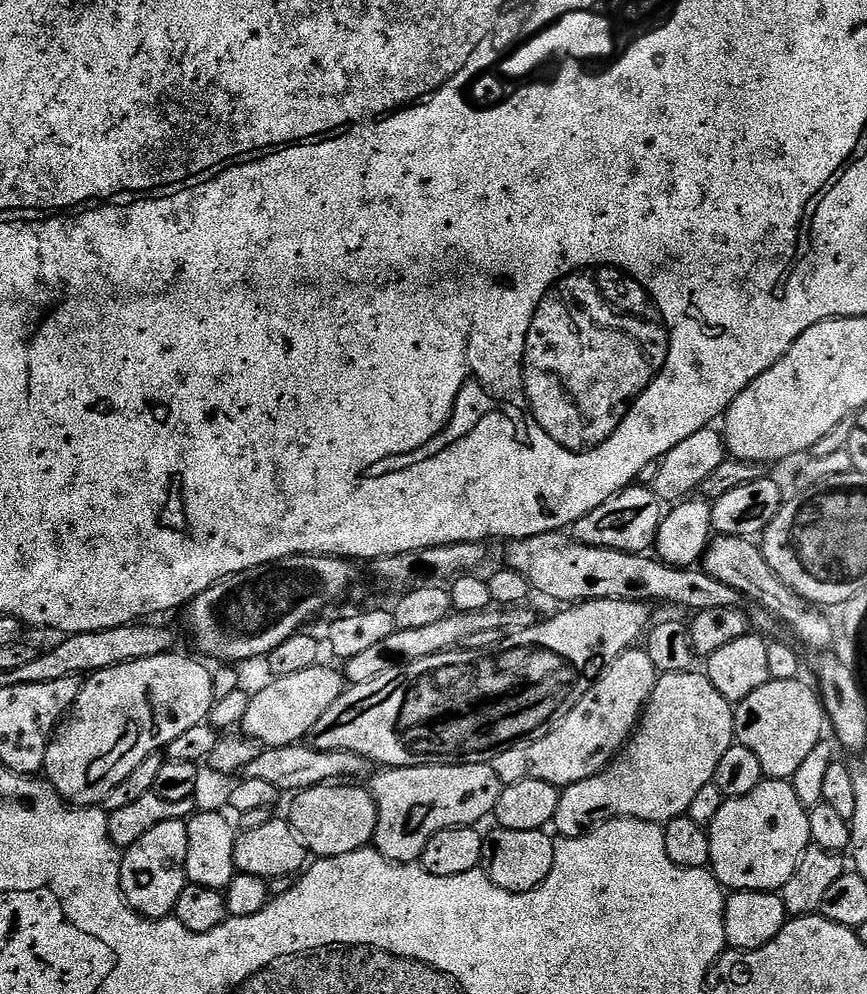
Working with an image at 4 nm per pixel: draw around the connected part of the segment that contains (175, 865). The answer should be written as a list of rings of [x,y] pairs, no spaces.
[[[171,820],[146,830],[134,846],[123,849],[120,861],[120,891],[127,898],[129,906],[140,916],[149,920],[163,920],[176,910],[178,894],[182,894],[188,883],[186,874],[186,846],[188,826],[183,820]]]

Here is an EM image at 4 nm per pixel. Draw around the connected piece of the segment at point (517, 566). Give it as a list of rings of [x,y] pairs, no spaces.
[[[563,531],[547,532],[521,540],[510,540],[503,545],[504,560],[507,567],[512,568],[522,578],[526,578],[529,589],[533,593],[541,592],[552,600],[561,600],[561,605],[575,606],[582,600],[638,600],[641,602],[659,602],[660,604],[677,604],[693,613],[715,608],[734,608],[741,603],[742,595],[717,578],[704,572],[699,567],[675,568],[673,564],[666,564],[652,554],[638,552],[619,552],[613,548],[599,548],[586,546],[575,539],[567,540]]]

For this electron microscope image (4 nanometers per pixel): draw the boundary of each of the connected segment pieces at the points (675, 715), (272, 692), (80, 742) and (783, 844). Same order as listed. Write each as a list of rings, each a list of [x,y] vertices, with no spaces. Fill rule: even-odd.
[[[693,670],[691,672],[665,672],[657,675],[656,685],[650,694],[647,704],[644,706],[643,713],[640,717],[639,724],[636,725],[631,736],[628,737],[627,744],[616,753],[613,761],[608,767],[603,768],[598,774],[594,774],[590,778],[586,778],[582,782],[574,782],[568,788],[563,789],[560,793],[560,801],[558,802],[558,810],[554,821],[554,828],[560,831],[561,837],[566,836],[583,836],[585,832],[596,827],[597,824],[603,824],[606,820],[645,820],[651,824],[659,824],[661,826],[668,821],[678,818],[687,813],[690,802],[694,802],[698,790],[702,790],[702,786],[713,783],[718,770],[718,762],[722,762],[722,754],[726,754],[726,750],[730,750],[730,746],[736,740],[736,713],[734,706],[726,698],[722,698],[722,694],[718,694],[718,690],[714,690],[714,686],[708,681],[707,675],[703,671]]]
[[[321,662],[310,670],[301,670],[299,674],[269,679],[269,684],[248,701],[246,718],[242,721],[243,735],[254,738],[265,748],[301,743],[314,722],[334,706],[346,687],[345,673],[341,669],[339,672],[336,668],[327,668],[326,664]]]
[[[176,655],[119,664],[91,673],[81,683],[78,698],[42,752],[43,775],[63,800],[73,806],[103,805],[106,794],[132,773],[142,758],[167,749],[178,734],[207,721],[214,703],[209,665]]]
[[[765,778],[761,784],[754,786],[750,794],[742,794],[725,799],[722,810],[718,810],[718,815],[714,817],[714,822],[709,824],[708,841],[710,842],[710,871],[716,877],[716,881],[725,889],[738,892],[774,892],[779,893],[790,882],[790,878],[798,870],[800,859],[804,856],[804,851],[812,844],[812,835],[810,834],[810,822],[808,821],[808,808],[806,804],[800,801],[798,793],[792,789],[793,785],[786,780],[769,780]]]

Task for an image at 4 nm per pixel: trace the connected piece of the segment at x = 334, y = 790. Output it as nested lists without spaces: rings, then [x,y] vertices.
[[[325,782],[291,797],[292,829],[313,857],[350,854],[373,843],[378,814],[372,793],[367,787],[355,788],[348,783],[352,782]]]

